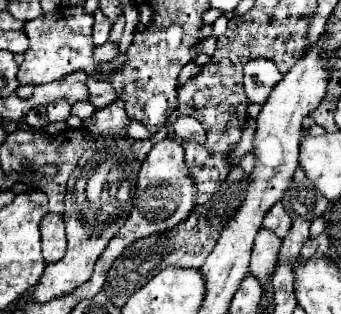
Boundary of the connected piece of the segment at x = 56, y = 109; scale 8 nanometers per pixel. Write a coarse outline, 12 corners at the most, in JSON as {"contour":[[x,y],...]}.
{"contour":[[66,100],[48,104],[50,122],[66,122],[70,106]]}

